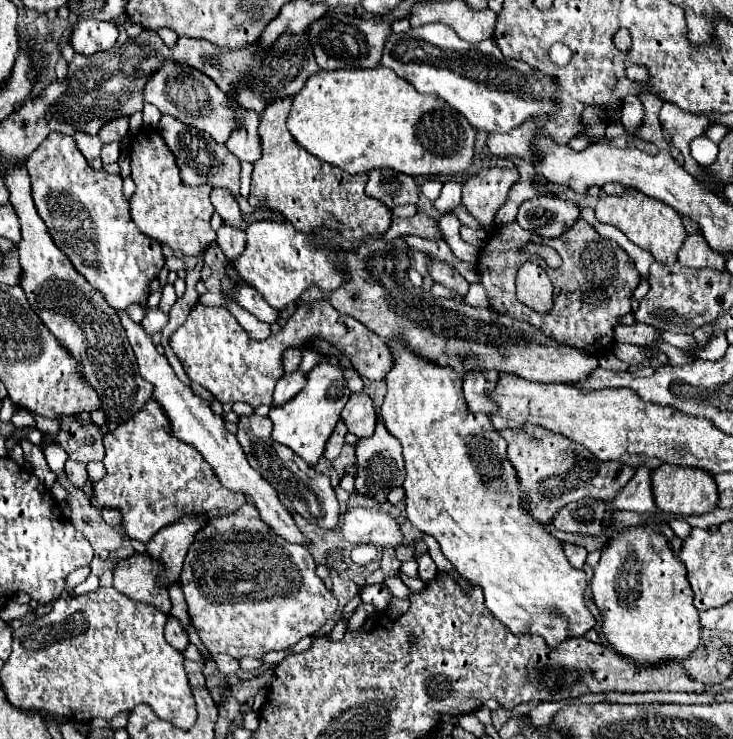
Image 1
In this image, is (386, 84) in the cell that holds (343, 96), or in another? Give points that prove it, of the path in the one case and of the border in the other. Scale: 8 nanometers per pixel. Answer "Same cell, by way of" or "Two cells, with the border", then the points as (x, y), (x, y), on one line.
Same cell, by way of (365, 92)

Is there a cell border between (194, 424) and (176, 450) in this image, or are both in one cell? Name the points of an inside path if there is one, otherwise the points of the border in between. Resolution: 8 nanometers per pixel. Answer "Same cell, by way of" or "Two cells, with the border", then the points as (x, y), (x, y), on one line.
Two cells, with the border (160, 405), (169, 417), (174, 435), (179, 437), (180, 441), (189, 443), (198, 449), (212, 469)

